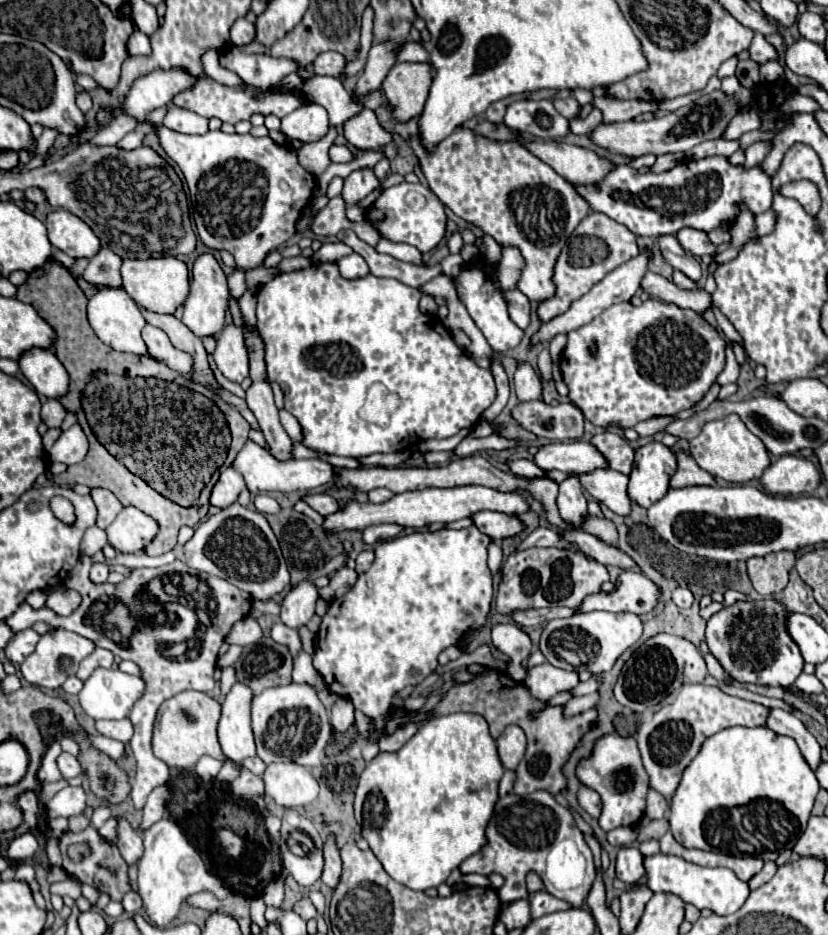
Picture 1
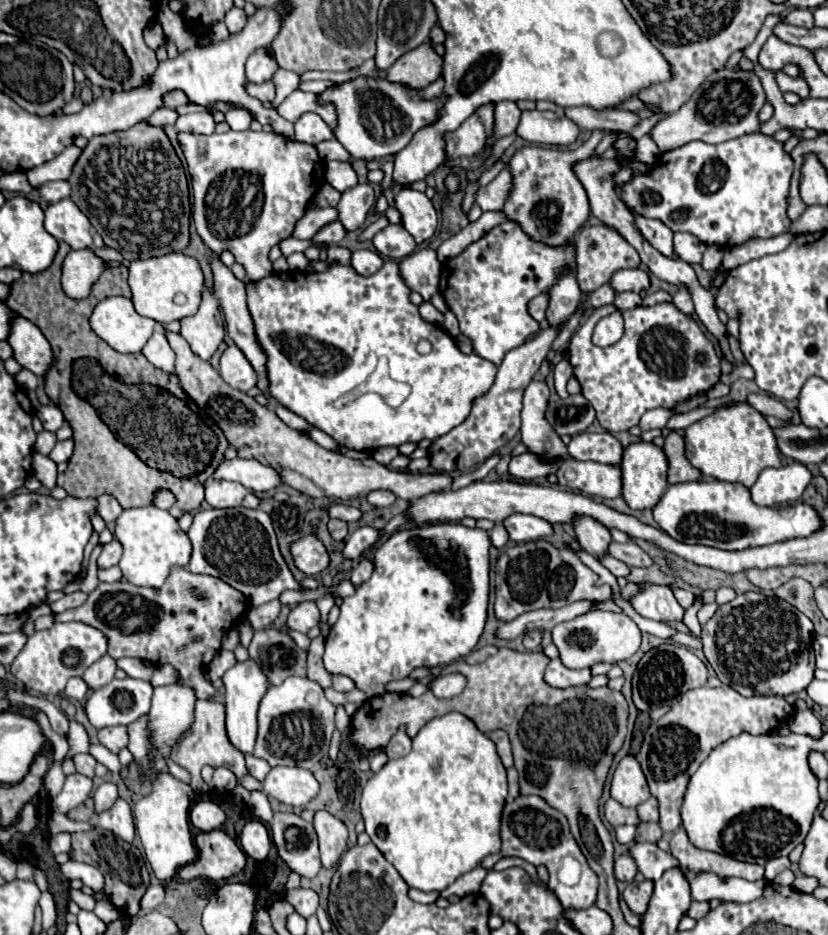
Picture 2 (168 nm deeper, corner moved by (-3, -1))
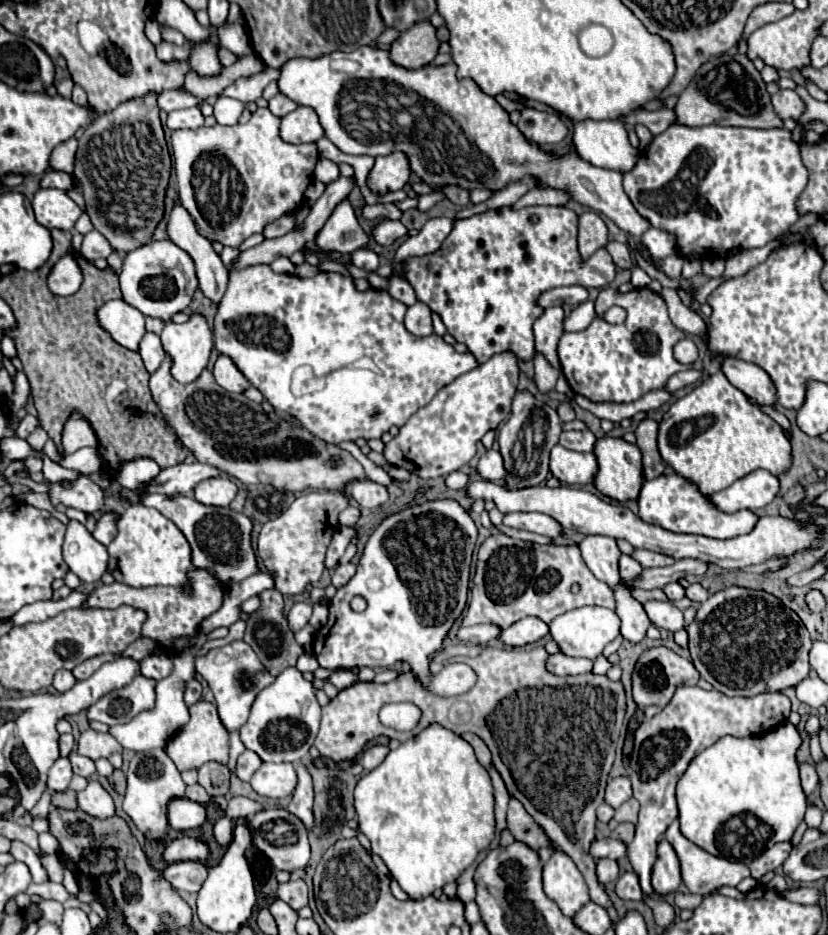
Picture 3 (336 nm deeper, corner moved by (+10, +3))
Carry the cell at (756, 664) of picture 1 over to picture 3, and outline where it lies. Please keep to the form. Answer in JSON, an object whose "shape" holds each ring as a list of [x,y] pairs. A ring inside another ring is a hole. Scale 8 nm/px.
{"shape":[[[730,586],[712,594],[704,604],[700,604],[694,622],[686,628],[690,642],[692,664],[704,680],[708,680],[716,690],[726,696],[756,696],[758,692],[780,692],[784,688],[796,686],[810,672],[808,650],[812,646],[810,634],[798,614],[786,608],[776,596],[760,590],[748,590]]]}

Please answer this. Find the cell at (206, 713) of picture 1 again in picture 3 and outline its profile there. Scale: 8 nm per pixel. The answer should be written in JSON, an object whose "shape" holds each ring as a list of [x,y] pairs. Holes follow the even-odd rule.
{"shape":[[[198,700],[190,706],[190,722],[180,728],[180,732],[166,744],[166,754],[176,764],[180,772],[190,768],[200,768],[204,762],[220,762],[228,764],[228,750],[230,750],[230,735],[222,726],[216,706],[206,700]]]}

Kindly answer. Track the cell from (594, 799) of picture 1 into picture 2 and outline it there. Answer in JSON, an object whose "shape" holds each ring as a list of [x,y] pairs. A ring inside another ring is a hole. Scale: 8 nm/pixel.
{"shape":[[[607,800],[607,804],[605,804],[605,818],[613,826],[619,826],[619,824],[633,824],[633,826],[637,826],[639,824],[637,812],[633,808],[621,806],[615,800]]]}

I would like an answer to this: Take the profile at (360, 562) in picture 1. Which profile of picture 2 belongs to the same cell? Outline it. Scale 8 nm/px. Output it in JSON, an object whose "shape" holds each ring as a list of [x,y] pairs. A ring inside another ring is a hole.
{"shape":[[[365,558],[365,560],[359,562],[357,568],[351,570],[351,578],[349,578],[349,580],[353,582],[353,586],[359,586],[359,584],[363,584],[365,580],[369,580],[371,572],[373,572],[373,564],[371,564],[369,558]]]}

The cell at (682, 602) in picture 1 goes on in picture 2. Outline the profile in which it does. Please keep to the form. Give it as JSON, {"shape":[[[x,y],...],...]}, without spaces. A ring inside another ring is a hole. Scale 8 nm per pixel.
{"shape":[[[675,588],[675,590],[673,590],[673,594],[675,594],[677,602],[679,602],[683,608],[689,608],[689,606],[695,602],[695,594],[693,594],[693,592],[689,592],[689,590]]]}

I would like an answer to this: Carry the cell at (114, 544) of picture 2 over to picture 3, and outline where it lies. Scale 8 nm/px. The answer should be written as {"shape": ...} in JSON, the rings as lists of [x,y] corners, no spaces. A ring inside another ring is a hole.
{"shape":[[[104,514],[104,516],[98,520],[98,526],[96,526],[96,530],[94,530],[92,536],[94,536],[100,544],[108,546],[108,544],[114,540],[114,536],[116,536],[116,516],[114,516],[114,514]]]}

